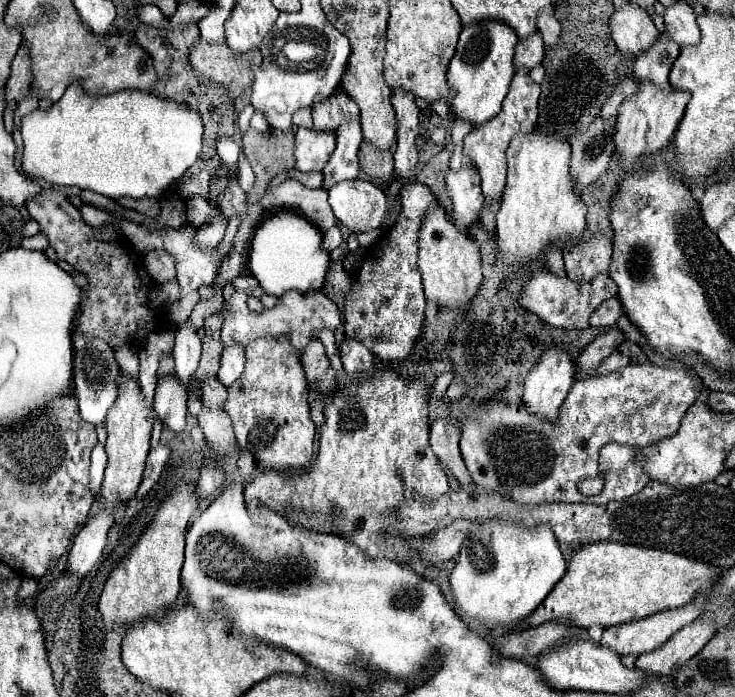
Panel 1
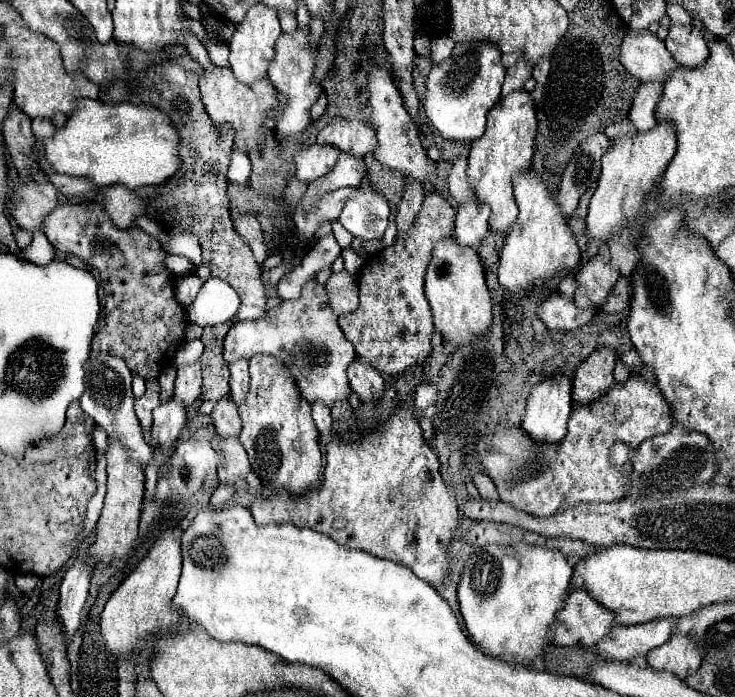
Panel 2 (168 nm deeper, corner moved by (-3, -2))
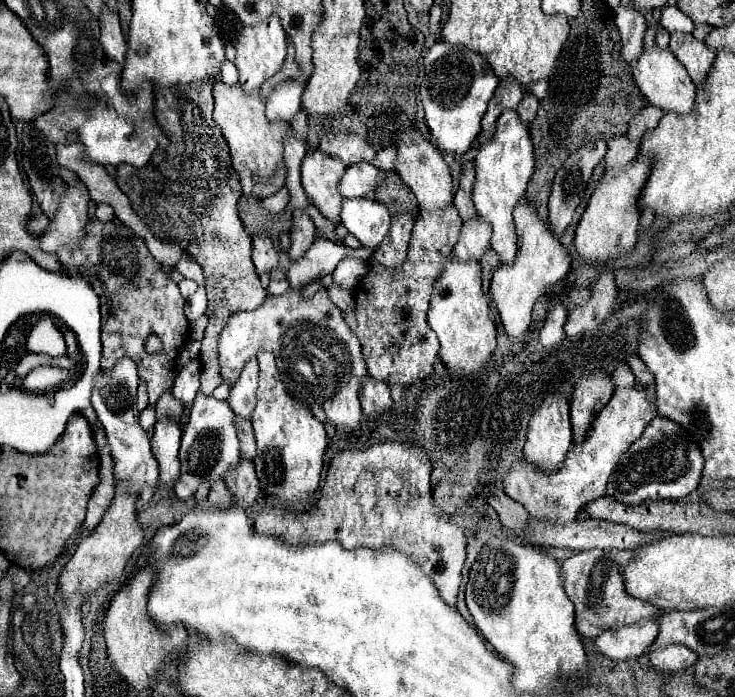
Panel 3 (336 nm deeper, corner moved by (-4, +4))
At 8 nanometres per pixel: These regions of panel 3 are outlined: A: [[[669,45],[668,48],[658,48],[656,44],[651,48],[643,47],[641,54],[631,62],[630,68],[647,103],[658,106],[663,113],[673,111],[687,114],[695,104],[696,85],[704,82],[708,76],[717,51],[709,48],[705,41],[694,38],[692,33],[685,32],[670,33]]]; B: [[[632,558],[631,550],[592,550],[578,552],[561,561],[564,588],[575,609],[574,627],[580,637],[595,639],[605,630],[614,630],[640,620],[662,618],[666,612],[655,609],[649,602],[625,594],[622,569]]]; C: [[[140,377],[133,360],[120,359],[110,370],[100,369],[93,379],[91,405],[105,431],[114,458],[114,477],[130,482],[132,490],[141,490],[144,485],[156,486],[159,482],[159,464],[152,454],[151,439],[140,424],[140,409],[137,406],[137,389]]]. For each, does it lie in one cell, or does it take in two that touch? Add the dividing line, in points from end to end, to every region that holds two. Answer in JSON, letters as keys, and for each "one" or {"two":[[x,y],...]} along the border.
{"A":{"two":[[669,46],[671,53],[683,65],[695,85]]},"B":"one","C":"one"}

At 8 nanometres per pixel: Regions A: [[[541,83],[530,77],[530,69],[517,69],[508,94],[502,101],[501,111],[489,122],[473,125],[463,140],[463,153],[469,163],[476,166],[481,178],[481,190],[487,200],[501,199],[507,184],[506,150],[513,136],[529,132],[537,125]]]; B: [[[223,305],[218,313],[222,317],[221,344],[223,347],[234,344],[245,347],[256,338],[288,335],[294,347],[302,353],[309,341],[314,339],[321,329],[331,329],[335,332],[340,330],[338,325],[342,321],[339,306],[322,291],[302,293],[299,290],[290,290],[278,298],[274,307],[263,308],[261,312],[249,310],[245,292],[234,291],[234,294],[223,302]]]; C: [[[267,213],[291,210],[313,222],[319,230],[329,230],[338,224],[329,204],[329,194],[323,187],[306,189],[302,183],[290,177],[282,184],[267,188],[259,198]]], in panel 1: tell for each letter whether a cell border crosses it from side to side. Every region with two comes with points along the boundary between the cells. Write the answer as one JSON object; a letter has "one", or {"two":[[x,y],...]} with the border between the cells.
{"A":"one","B":"one","C":"one"}

